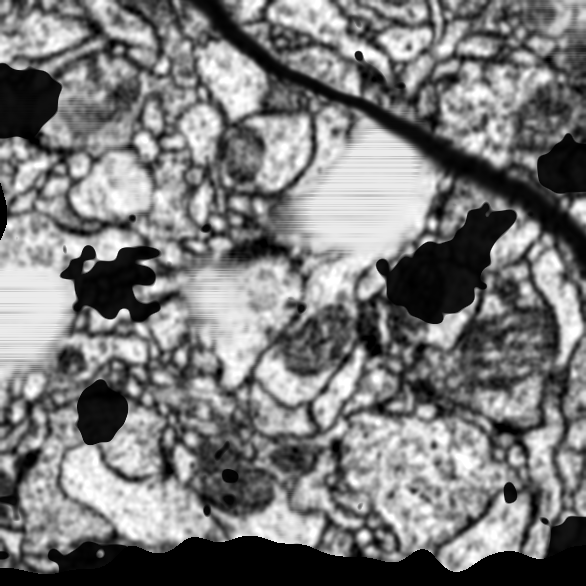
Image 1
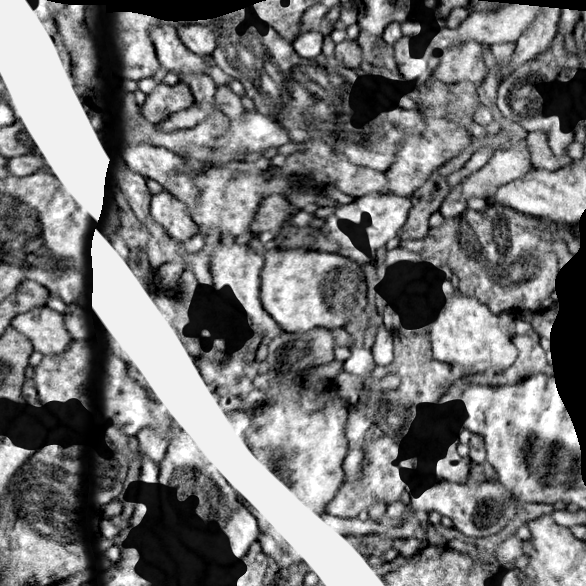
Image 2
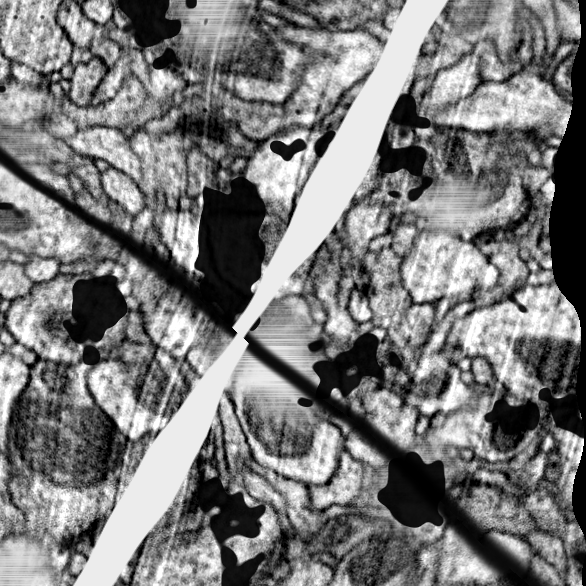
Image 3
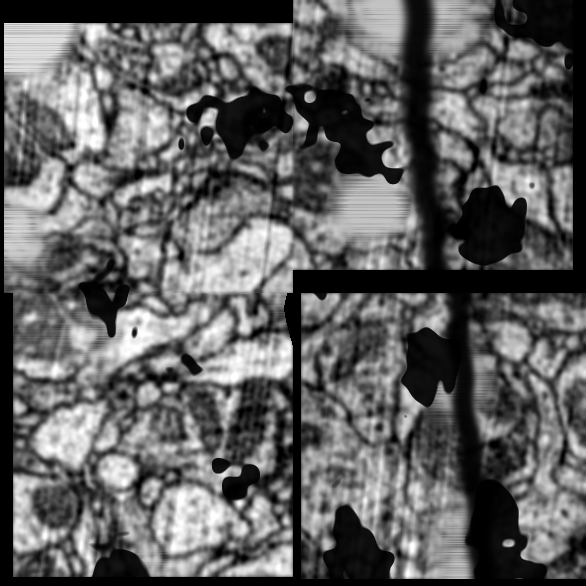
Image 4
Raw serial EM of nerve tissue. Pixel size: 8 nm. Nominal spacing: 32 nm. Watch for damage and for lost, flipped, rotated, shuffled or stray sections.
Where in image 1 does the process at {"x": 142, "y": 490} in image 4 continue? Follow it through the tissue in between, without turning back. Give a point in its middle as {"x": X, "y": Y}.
{"x": 146, "y": 146}

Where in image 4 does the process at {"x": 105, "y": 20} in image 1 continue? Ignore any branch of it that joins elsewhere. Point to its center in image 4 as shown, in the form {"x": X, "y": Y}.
{"x": 212, "y": 339}

